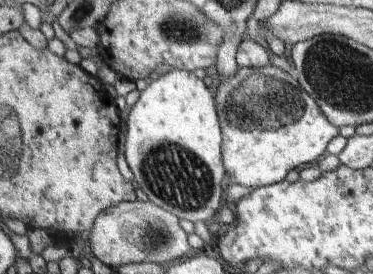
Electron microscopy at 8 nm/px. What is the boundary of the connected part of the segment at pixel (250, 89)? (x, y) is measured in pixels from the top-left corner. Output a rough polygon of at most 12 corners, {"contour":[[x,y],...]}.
{"contour":[[272,64],[223,80],[232,181],[317,161],[338,129]]}

